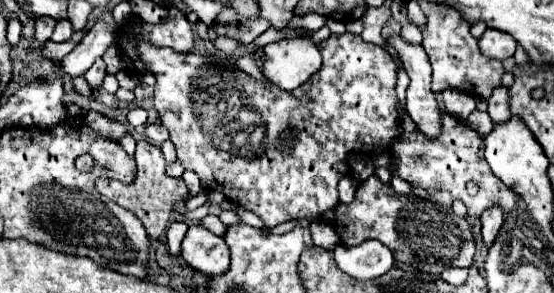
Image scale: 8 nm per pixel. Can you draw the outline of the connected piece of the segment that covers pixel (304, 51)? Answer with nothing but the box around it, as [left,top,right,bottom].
[264,37,322,91]

